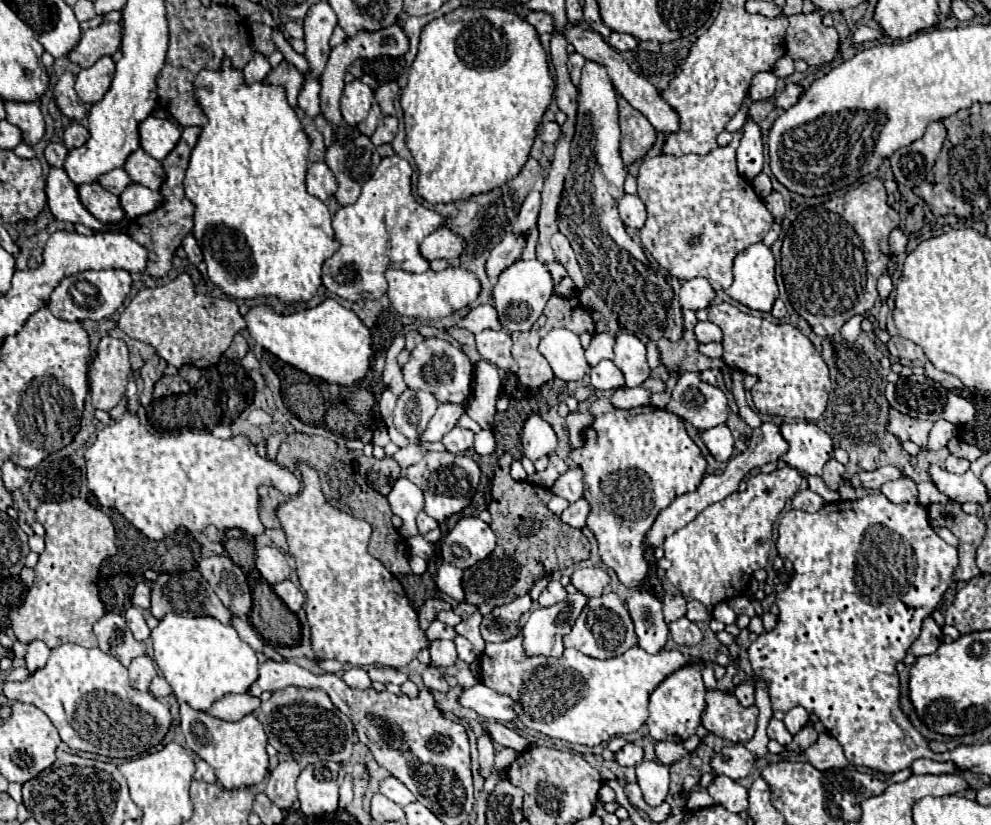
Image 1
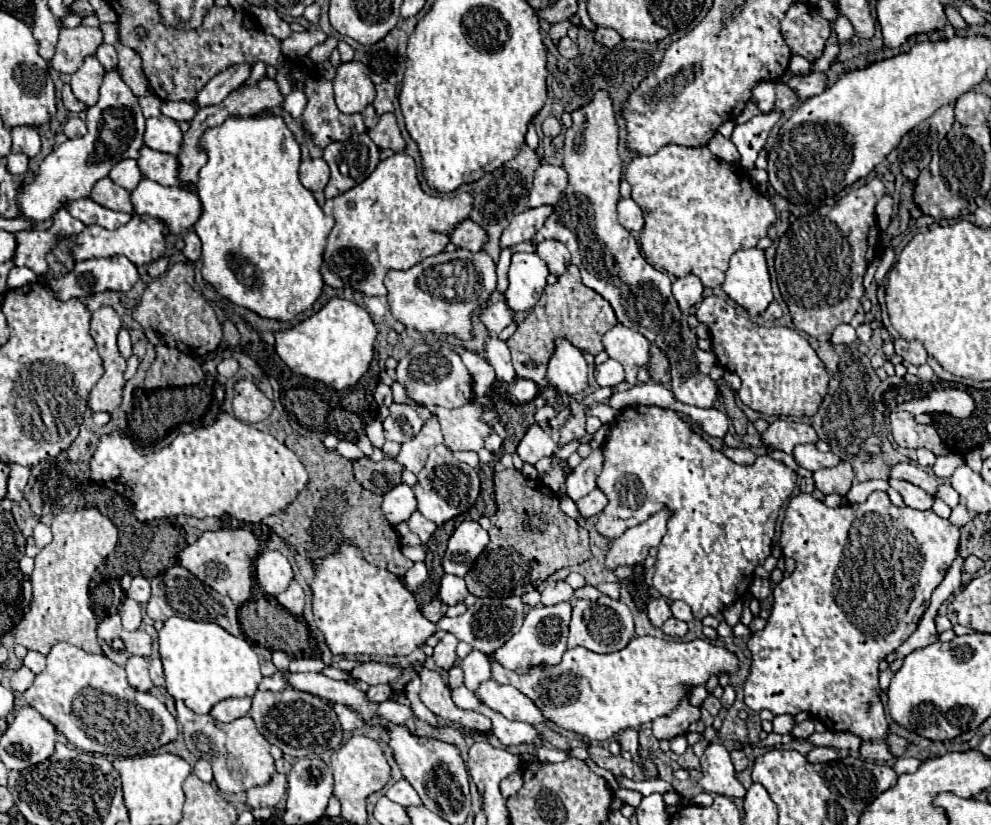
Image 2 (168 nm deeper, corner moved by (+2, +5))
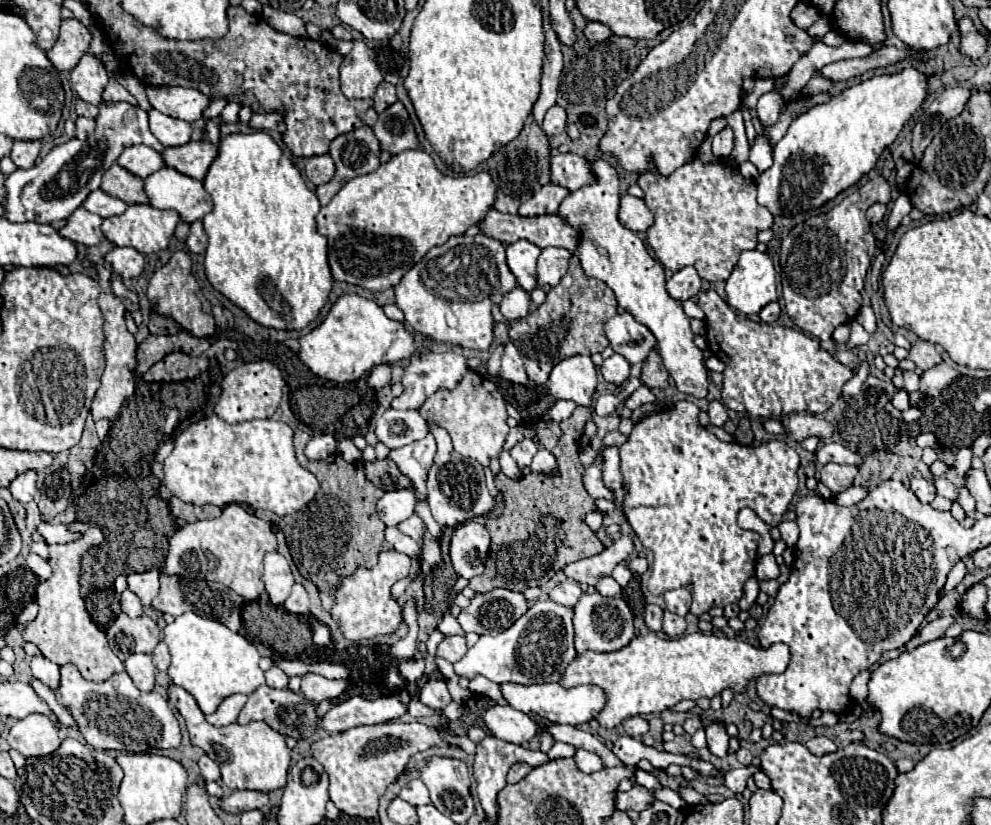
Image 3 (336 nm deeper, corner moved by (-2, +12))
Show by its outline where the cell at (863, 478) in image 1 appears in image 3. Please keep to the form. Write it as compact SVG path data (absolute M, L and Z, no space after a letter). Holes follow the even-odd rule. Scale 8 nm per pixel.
M936 477L934 479L934 485L936 485L936 491L938 495L950 499L950 501L956 501L958 499L958 487L954 483L950 483L946 477Z

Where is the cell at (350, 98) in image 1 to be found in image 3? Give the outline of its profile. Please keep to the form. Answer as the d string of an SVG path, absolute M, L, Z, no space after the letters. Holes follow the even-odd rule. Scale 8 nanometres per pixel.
M360 39L354 41L354 47L344 56L339 73L341 91L348 99L374 97L376 87L384 79L375 52Z

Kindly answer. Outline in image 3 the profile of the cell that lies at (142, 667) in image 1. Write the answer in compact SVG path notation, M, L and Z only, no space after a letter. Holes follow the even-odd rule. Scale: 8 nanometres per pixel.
M130 655L126 661L126 673L140 691L154 689L154 663L150 655Z

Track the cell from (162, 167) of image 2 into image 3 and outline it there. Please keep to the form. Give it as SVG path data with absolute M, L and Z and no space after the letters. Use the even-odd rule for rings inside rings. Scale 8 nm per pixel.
M190 141L180 147L168 147L162 153L168 167L178 169L180 173L192 179L204 179L216 155L218 155L218 145L210 141Z

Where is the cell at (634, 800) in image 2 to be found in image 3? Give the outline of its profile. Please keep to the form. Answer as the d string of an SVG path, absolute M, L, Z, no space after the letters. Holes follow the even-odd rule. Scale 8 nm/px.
M664 787L664 789L656 789L654 795L656 795L658 801L664 801L664 803L672 805L674 809L682 809L682 807L686 807L686 801L684 801L676 791L672 791L672 789L666 789L666 787Z

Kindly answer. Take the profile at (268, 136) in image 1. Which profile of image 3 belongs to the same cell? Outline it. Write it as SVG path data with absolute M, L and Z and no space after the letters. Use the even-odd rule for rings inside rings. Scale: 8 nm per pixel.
M268 133L228 135L220 141L218 157L208 169L204 187L214 201L214 209L202 219L208 235L204 271L212 287L262 327L288 331L308 327L328 301L332 273L328 267L326 237L316 231L314 221L320 203L306 187L300 171L282 155L278 143Z

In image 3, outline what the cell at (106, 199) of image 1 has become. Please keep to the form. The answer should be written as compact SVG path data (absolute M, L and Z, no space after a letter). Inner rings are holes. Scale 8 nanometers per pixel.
M114 163L104 175L100 189L112 197L126 201L128 205L134 203L148 203L148 195L144 193L144 179L132 175L118 163Z

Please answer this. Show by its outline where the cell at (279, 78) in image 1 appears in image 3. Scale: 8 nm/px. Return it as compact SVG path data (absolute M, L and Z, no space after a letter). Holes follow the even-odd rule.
M210 119L210 121L206 121L204 139L210 141L210 143L218 143L218 141L220 141L220 121L218 121L218 119Z

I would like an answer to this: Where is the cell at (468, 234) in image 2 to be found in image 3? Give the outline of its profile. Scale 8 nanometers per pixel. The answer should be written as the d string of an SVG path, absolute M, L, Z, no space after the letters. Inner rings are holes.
M490 209L490 213L486 215L486 219L482 223L478 223L478 227L482 229L484 235L494 237L506 245L516 243L518 239L528 239L530 243L538 245L538 247L564 247L568 251L574 251L580 243L580 231L574 229L570 223L566 223L564 217L556 215L538 215L538 217L522 217L522 215L510 215L510 213L500 213L496 209Z

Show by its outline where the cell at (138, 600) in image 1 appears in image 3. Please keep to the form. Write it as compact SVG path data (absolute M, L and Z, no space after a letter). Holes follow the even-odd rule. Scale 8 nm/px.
M158 569L128 575L128 589L138 595L144 607L150 607L152 599L158 595L158 577L160 577Z

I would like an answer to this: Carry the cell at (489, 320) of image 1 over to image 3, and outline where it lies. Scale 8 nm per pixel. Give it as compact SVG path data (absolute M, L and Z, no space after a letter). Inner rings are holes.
M516 287L514 291L510 291L500 303L500 311L508 321L526 317L528 309L530 309L530 293L526 293L522 287Z

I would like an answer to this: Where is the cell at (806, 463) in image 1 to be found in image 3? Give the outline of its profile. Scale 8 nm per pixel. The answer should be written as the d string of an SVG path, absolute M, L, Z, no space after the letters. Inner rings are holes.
M828 443L822 445L816 453L816 463L818 465L826 465L826 463L840 463L840 465L854 465L860 467L862 465L862 457L850 449L846 449L840 443Z

